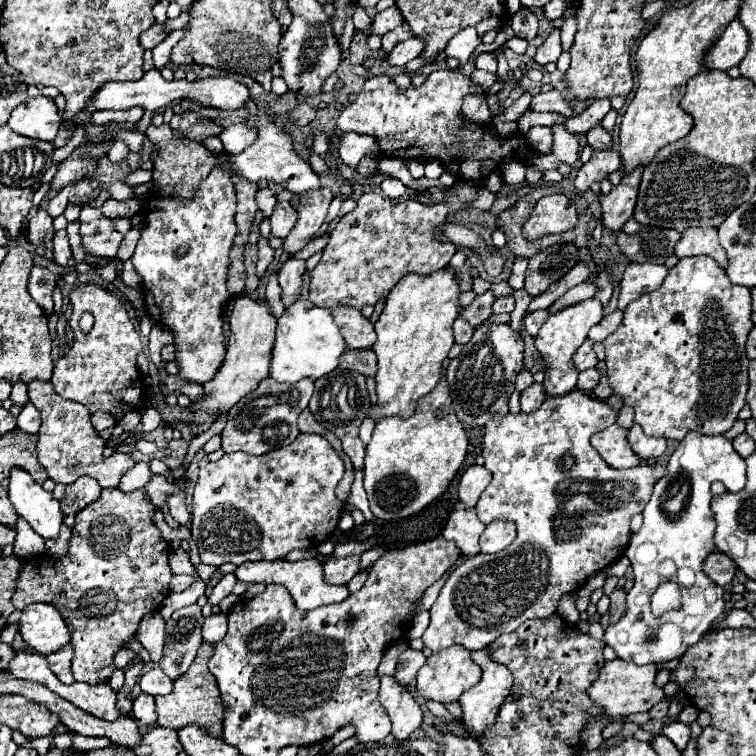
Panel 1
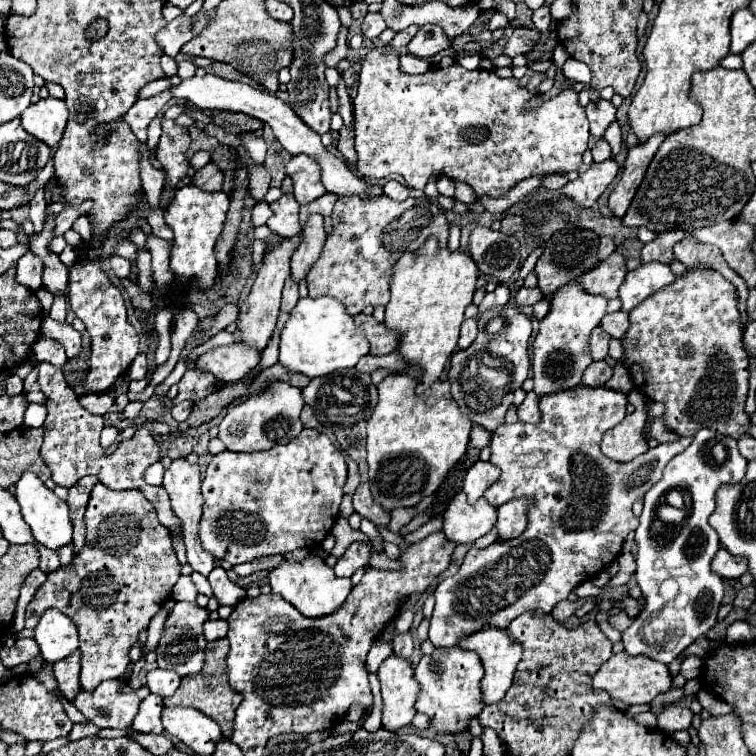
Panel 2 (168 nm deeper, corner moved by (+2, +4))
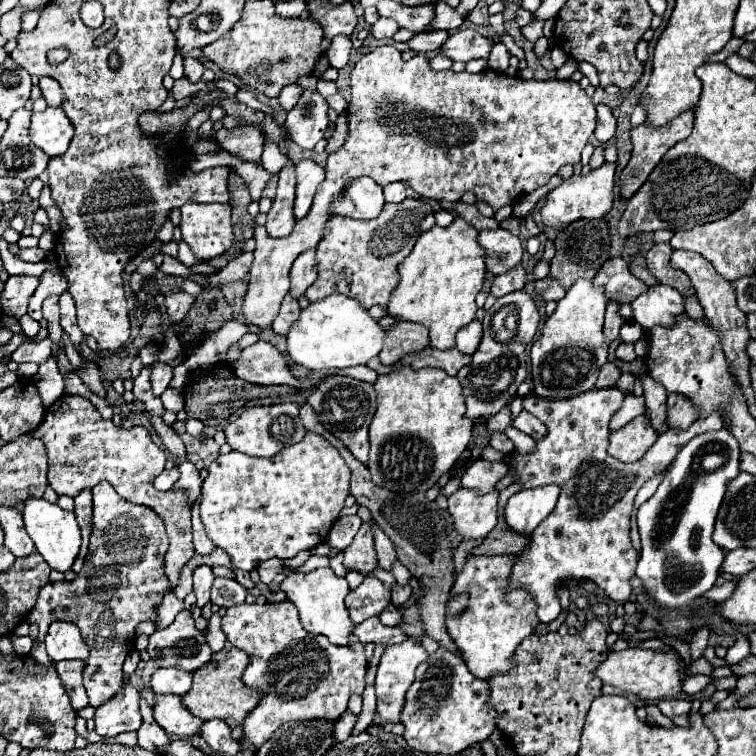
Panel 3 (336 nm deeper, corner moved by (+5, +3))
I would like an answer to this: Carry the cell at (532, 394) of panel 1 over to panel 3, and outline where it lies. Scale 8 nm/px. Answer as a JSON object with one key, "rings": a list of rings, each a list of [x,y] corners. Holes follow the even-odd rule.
{"rings":[[[520,411],[520,415],[514,417],[512,425],[514,425],[516,429],[520,429],[522,433],[530,435],[532,439],[540,439],[540,437],[546,433],[544,423],[540,423],[540,421],[538,421],[532,413],[528,413],[528,411]]]}

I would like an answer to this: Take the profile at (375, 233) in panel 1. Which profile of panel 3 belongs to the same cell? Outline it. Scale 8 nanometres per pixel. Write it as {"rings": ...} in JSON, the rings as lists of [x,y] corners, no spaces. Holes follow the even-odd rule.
{"rings":[[[404,199],[402,203],[386,203],[376,219],[360,221],[332,215],[324,227],[318,253],[318,279],[306,289],[308,301],[318,301],[332,293],[344,293],[356,299],[364,309],[372,305],[388,305],[388,297],[396,287],[396,267],[412,251],[418,233],[434,227],[434,209],[424,199]]]}

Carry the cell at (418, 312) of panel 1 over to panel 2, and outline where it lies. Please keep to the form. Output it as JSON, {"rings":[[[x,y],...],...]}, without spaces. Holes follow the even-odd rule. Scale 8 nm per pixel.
{"rings":[[[427,238],[417,254],[405,252],[391,278],[391,300],[385,308],[385,326],[399,330],[401,346],[397,354],[405,356],[411,366],[423,368],[417,392],[425,392],[439,380],[449,356],[457,350],[459,328],[465,320],[465,308],[471,304],[477,290],[479,268],[475,260],[463,250],[449,250],[439,246],[437,238]]]}

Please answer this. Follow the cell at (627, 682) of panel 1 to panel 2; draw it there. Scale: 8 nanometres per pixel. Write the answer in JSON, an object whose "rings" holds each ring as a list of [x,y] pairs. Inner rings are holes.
{"rings":[[[627,652],[613,654],[593,676],[593,686],[605,690],[611,698],[619,698],[627,704],[649,704],[655,696],[671,688],[671,674],[665,664],[659,664],[647,656],[631,656]]]}

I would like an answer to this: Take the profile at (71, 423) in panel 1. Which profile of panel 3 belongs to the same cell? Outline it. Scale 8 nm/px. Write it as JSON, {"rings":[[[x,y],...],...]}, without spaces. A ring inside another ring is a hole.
{"rings":[[[62,395],[54,405],[46,409],[44,421],[32,431],[46,445],[48,453],[48,483],[58,495],[76,497],[80,489],[92,489],[100,481],[108,481],[116,493],[132,503],[154,509],[166,525],[170,547],[166,551],[166,577],[176,587],[182,567],[194,555],[190,507],[184,505],[184,495],[176,491],[158,491],[152,481],[164,469],[164,451],[152,441],[150,431],[142,425],[132,429],[116,427],[112,421],[104,421],[98,409],[80,395]]]}

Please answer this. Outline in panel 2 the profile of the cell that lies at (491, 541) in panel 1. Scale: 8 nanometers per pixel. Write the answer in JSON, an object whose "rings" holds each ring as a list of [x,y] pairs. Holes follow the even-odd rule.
{"rings":[[[511,500],[505,502],[503,506],[497,508],[497,530],[499,530],[499,538],[517,538],[525,532],[527,528],[527,504],[531,504],[531,500]]]}

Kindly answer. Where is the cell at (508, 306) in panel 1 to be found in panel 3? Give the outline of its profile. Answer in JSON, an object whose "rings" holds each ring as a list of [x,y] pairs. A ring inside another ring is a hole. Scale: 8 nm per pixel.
{"rings":[[[544,277],[544,279],[538,279],[538,281],[534,283],[534,293],[536,293],[538,297],[542,297],[544,301],[550,301],[550,299],[558,301],[560,297],[564,297],[566,289],[564,289],[562,285],[558,285],[556,281],[552,281],[550,277]]]}

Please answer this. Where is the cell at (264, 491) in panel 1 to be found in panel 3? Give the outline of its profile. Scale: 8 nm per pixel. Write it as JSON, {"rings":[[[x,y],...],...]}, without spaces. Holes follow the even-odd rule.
{"rings":[[[306,433],[300,443],[288,445],[268,459],[230,451],[226,455],[220,455],[208,467],[208,477],[202,483],[200,519],[210,541],[230,555],[232,567],[252,571],[262,561],[268,561],[272,557],[292,559],[300,551],[310,551],[316,545],[324,543],[330,527],[336,523],[344,507],[344,499],[348,497],[348,481],[350,469],[346,467],[338,449],[316,433]]]}

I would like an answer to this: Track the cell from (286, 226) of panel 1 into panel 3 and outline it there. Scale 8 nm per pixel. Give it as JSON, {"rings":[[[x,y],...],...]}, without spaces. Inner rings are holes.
{"rings":[[[284,167],[280,171],[280,181],[278,181],[278,191],[272,203],[272,209],[266,213],[266,229],[270,237],[286,237],[290,235],[296,217],[294,217],[294,187],[296,187],[296,177],[294,177],[294,167]]]}

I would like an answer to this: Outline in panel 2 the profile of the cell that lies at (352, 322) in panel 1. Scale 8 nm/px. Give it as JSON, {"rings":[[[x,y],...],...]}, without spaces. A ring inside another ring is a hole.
{"rings":[[[357,314],[355,322],[361,324],[365,336],[369,338],[371,354],[383,356],[383,354],[391,354],[391,352],[395,352],[395,348],[399,348],[399,332],[391,332],[381,322],[377,322],[373,316]]]}

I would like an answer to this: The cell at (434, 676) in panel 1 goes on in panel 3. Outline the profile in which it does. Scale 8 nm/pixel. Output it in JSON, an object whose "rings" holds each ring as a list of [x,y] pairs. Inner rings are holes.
{"rings":[[[440,647],[418,665],[416,679],[406,693],[402,717],[402,723],[406,725],[404,739],[412,749],[456,755],[466,747],[488,739],[496,729],[496,717],[498,713],[490,705],[488,681],[474,677],[456,653]]]}

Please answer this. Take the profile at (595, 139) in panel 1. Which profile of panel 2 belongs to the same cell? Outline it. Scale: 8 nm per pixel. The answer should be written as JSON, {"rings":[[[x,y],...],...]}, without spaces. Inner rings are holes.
{"rings":[[[599,140],[599,142],[591,148],[591,152],[593,152],[593,162],[603,162],[603,160],[611,158],[611,146],[609,146],[605,140]]]}

